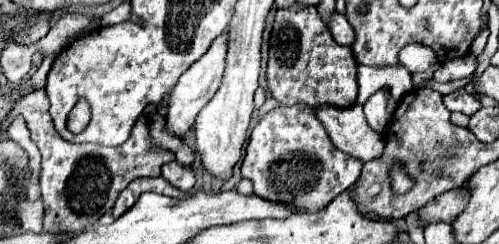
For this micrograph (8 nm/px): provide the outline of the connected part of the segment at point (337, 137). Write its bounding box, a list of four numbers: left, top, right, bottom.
[317,104,383,163]

